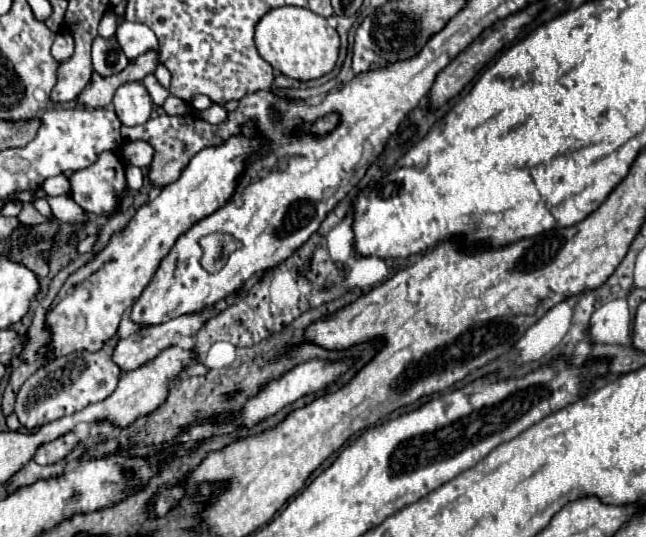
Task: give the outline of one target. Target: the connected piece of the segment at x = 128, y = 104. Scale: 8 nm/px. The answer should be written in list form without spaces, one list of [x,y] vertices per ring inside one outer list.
[[[130,81],[118,87],[114,95],[114,107],[122,125],[134,127],[146,123],[146,119],[150,117],[152,99],[142,81]]]

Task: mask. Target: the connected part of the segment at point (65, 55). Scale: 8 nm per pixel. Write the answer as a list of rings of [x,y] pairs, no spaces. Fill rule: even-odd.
[[[60,31],[56,35],[56,41],[52,45],[52,57],[56,61],[66,61],[70,59],[70,55],[74,53],[74,41],[72,41],[72,35],[68,31]]]

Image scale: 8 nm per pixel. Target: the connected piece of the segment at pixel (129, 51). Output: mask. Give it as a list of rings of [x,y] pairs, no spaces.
[[[126,21],[118,23],[116,37],[128,59],[136,59],[146,51],[158,49],[158,39],[154,31],[142,23],[126,23]]]

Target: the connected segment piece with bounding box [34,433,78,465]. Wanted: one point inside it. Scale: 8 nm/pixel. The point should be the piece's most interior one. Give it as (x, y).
(56, 450)

